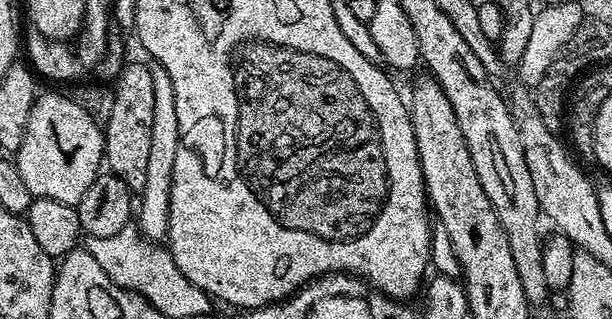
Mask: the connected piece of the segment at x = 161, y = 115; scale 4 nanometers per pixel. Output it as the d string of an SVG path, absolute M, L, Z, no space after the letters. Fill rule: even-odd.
M153 62L150 78L154 81L154 126L150 135L150 158L146 165L146 185L138 193L138 226L148 241L160 241L168 234L170 185L174 177L174 157L178 153L178 109L174 106L174 85L170 73Z

